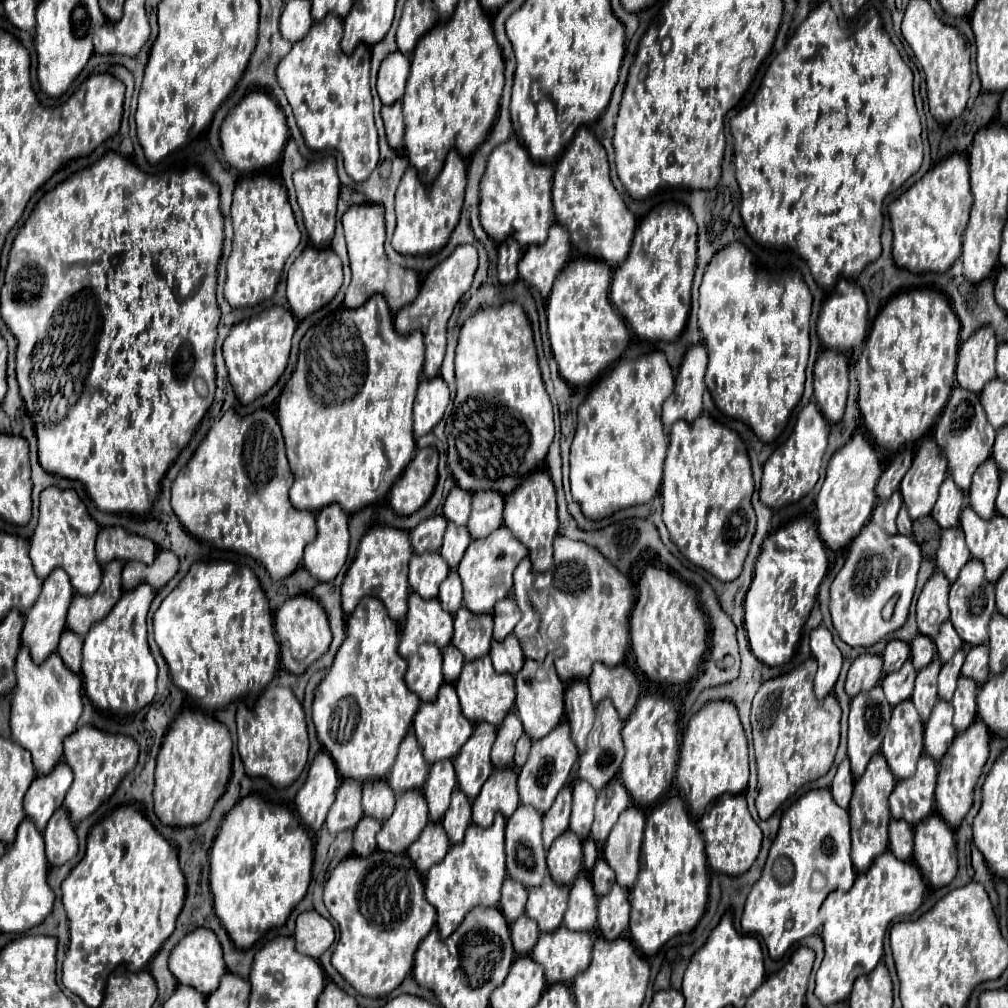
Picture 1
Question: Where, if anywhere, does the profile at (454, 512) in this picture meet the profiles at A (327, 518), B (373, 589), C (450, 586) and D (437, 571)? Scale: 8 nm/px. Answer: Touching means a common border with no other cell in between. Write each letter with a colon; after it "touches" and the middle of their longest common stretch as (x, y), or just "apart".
A: apart
B: apart
C: apart
D: apart

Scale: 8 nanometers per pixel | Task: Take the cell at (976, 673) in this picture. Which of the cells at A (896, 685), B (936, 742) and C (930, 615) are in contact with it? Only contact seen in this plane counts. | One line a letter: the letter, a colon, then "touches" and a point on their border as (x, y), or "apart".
A: apart
B: apart
C: apart

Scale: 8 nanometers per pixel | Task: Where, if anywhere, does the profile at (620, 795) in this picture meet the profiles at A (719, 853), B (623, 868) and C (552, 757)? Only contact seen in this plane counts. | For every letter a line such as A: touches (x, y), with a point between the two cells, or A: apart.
A: apart
B: touches (614, 824)
C: apart

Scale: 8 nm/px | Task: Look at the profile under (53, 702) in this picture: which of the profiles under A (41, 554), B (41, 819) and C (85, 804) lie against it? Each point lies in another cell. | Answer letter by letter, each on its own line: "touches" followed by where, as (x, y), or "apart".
A: apart
B: touches (52, 770)
C: touches (64, 741)

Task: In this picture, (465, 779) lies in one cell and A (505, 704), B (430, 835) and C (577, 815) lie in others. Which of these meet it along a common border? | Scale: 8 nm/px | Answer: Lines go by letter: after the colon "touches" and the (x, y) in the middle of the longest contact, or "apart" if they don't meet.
A: touches (486, 723)
B: apart
C: apart

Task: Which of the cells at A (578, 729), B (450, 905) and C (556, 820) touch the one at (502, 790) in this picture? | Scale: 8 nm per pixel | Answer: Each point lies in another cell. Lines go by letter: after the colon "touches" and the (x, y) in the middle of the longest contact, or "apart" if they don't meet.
A: apart
B: touches (492, 822)
C: apart

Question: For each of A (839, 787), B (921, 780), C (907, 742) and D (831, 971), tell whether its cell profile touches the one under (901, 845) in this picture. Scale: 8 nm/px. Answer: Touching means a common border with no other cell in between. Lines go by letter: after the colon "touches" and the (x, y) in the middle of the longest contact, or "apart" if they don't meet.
A: apart
B: touches (903, 820)
C: apart
D: touches (897, 857)

